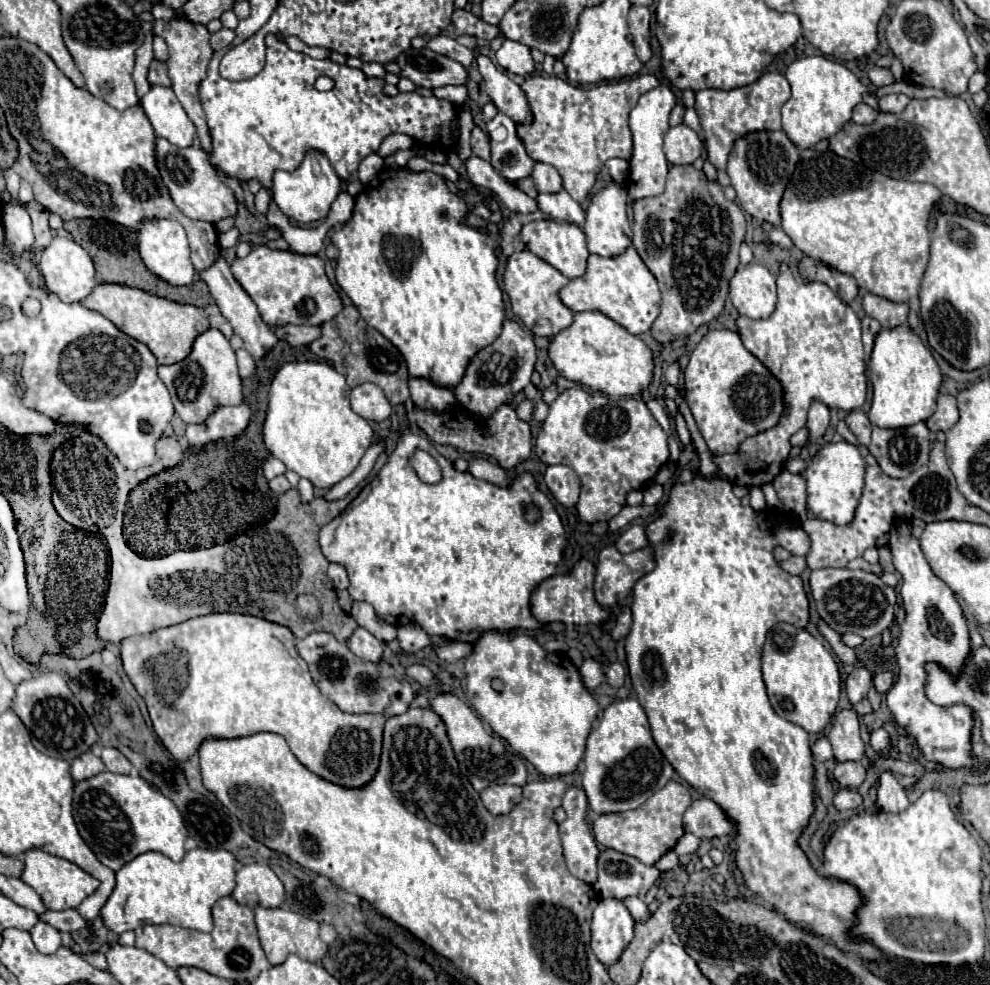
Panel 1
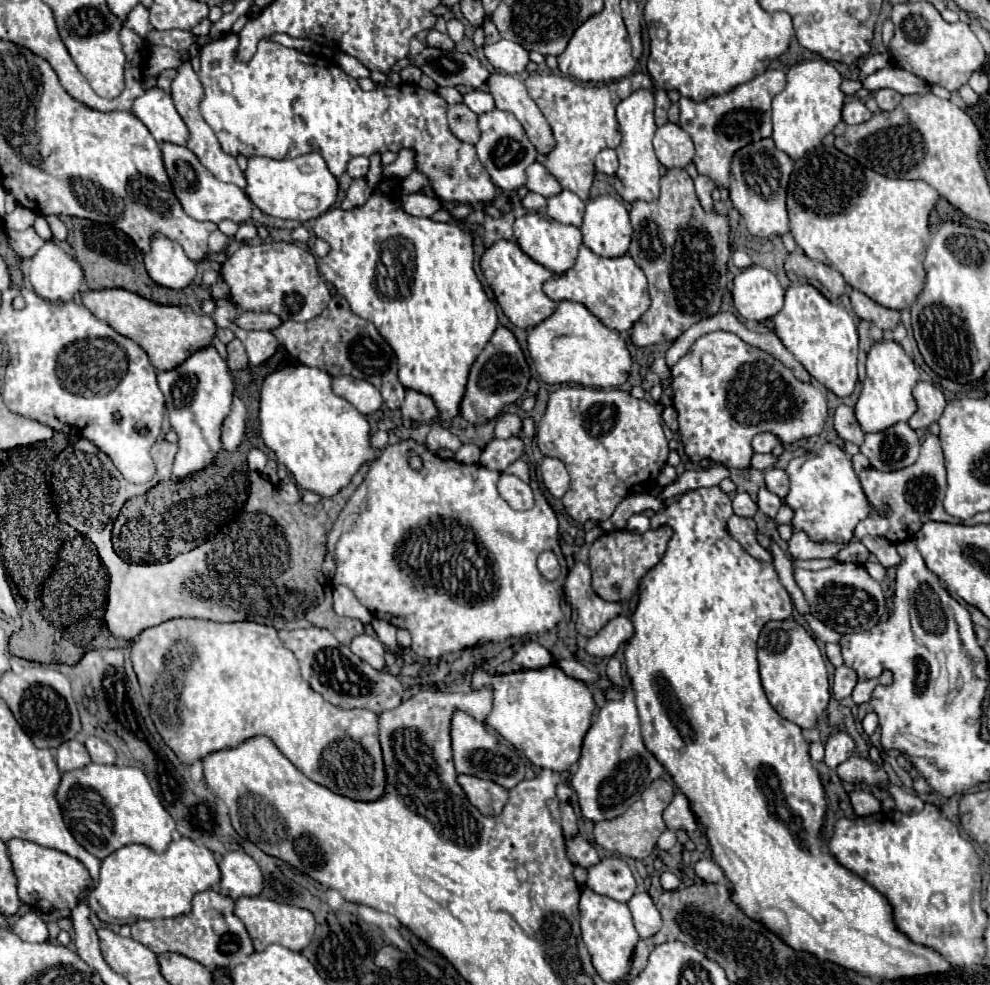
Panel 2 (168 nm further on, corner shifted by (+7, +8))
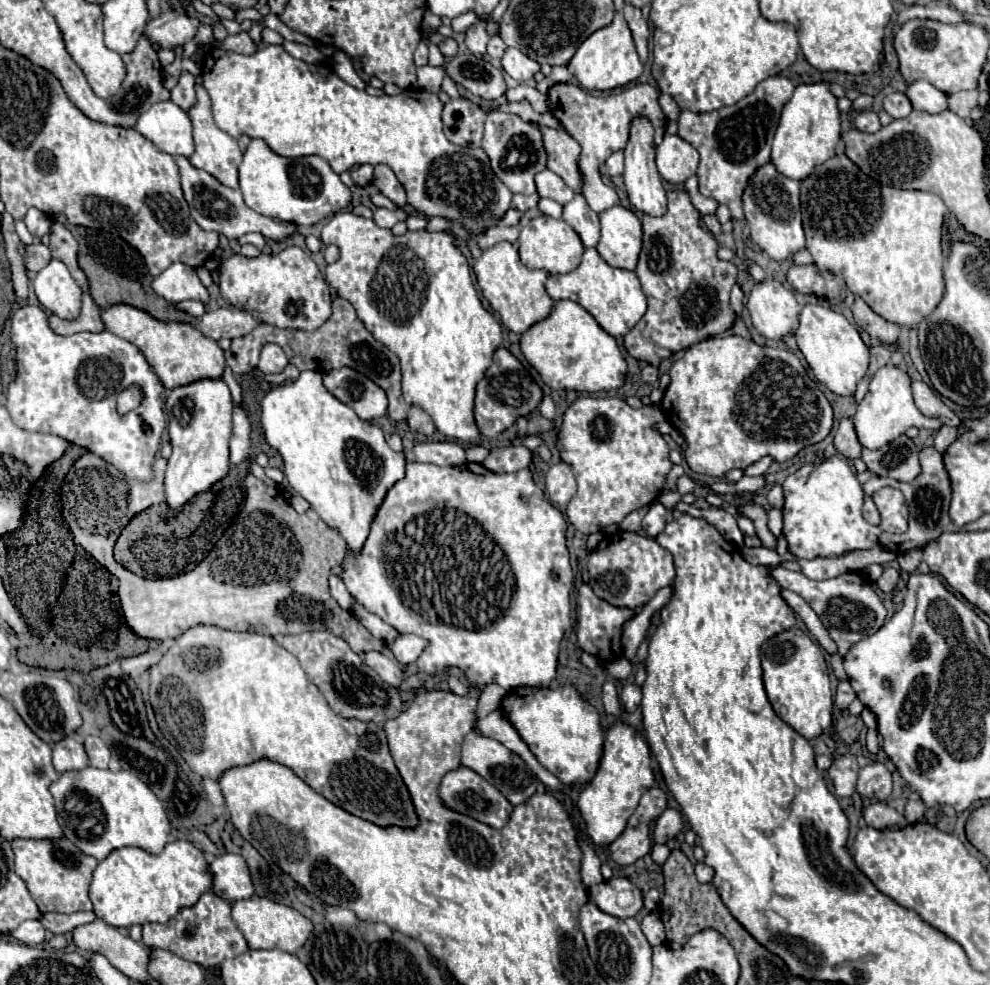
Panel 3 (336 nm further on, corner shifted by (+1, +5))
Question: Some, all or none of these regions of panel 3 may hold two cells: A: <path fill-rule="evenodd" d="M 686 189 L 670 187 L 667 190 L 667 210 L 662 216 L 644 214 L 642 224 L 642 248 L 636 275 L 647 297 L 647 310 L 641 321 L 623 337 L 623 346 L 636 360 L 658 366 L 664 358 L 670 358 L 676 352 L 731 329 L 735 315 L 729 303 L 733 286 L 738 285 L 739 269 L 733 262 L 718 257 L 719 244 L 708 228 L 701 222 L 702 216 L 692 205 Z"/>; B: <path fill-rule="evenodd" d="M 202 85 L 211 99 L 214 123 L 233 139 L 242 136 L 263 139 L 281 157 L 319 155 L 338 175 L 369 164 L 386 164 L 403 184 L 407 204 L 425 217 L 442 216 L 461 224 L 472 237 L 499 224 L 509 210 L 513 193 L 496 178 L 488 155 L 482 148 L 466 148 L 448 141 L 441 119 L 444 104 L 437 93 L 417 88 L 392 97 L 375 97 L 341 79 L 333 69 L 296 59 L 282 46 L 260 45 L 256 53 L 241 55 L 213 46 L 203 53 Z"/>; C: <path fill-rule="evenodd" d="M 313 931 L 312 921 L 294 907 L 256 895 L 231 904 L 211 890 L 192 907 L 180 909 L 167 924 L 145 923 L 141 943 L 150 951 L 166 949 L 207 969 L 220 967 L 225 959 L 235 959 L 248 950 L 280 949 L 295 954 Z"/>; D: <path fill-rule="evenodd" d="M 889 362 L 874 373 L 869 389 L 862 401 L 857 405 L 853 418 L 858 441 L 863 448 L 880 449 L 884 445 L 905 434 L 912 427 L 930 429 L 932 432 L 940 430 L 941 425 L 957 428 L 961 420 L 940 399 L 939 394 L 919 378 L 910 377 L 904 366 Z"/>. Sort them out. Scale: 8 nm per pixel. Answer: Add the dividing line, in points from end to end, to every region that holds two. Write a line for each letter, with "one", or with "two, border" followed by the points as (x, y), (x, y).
A: one
B: one
C: two, border (231, 904), (231, 918), (242, 933), (249, 949)
D: two, border (914, 378), (911, 382), (911, 390), (915, 406), (928, 417), (935, 417), (943, 423)

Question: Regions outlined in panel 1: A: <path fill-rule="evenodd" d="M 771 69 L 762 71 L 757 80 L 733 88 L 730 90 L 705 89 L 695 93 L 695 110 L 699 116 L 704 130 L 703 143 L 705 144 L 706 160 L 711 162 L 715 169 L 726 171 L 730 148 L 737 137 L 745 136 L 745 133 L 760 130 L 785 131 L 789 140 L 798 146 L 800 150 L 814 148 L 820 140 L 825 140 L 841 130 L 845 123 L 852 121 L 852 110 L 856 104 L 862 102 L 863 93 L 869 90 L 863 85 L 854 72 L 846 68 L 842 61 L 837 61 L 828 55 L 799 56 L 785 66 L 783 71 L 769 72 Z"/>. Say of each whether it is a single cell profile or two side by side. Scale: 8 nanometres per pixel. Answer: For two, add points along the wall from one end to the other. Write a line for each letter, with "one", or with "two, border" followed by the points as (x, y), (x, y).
A: two, border (783, 71), (784, 78), (789, 84), (790, 95), (781, 107), (782, 128)

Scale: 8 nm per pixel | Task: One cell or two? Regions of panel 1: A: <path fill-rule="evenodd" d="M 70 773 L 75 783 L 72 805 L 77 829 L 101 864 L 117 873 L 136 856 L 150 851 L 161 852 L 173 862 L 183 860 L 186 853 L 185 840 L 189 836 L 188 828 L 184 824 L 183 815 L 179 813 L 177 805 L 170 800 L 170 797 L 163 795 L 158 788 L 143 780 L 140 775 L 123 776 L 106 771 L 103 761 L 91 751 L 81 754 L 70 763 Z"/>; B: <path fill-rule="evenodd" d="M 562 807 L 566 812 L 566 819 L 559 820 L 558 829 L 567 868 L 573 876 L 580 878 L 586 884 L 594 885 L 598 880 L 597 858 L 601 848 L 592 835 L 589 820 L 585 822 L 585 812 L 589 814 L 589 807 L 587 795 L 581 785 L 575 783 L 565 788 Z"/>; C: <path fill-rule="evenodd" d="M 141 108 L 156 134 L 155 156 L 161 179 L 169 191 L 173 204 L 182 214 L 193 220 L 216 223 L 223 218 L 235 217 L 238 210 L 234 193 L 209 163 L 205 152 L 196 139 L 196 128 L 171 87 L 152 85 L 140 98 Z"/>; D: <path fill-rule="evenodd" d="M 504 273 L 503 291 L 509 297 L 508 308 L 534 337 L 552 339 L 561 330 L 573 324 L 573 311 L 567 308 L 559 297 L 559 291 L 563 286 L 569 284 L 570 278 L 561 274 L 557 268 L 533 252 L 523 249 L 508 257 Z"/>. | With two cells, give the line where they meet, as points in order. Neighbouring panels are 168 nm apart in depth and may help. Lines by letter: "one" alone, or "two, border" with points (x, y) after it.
A: two, border (106, 771), (101, 771), (75, 783)
B: one
C: two, border (156, 137), (165, 137), (179, 147), (187, 147), (196, 142)
D: one

